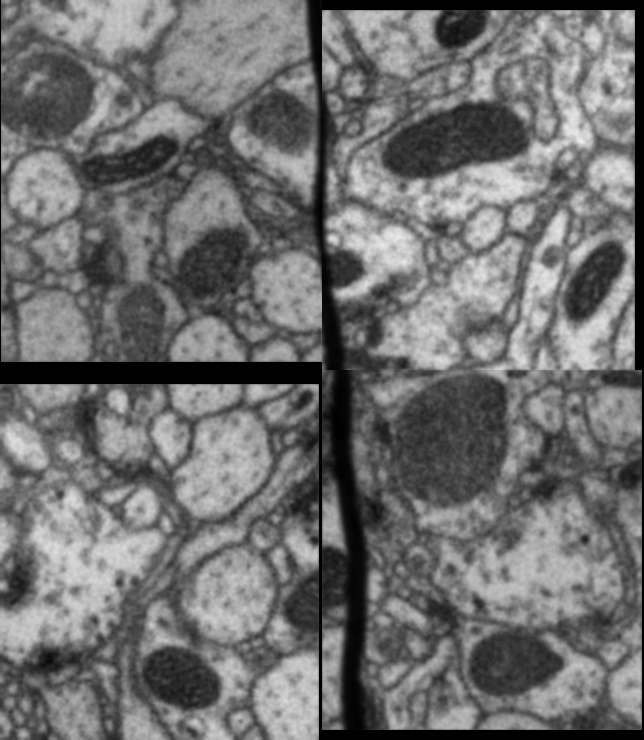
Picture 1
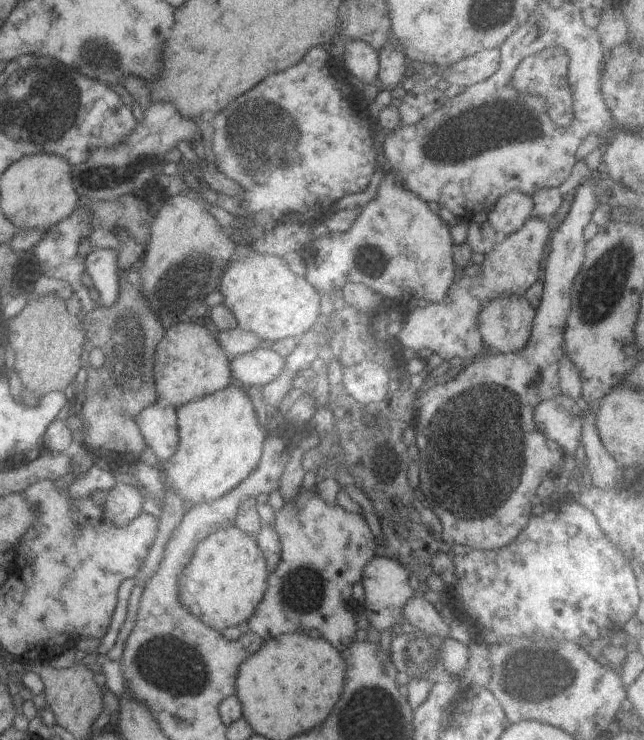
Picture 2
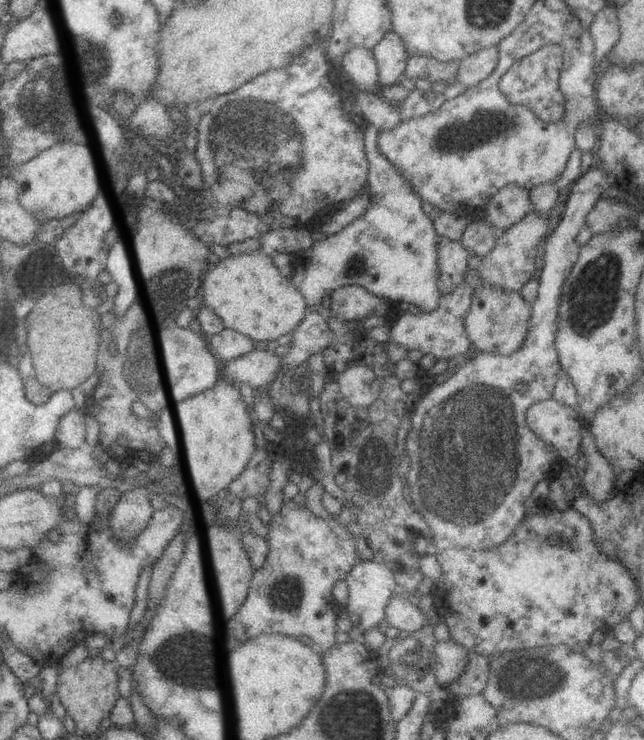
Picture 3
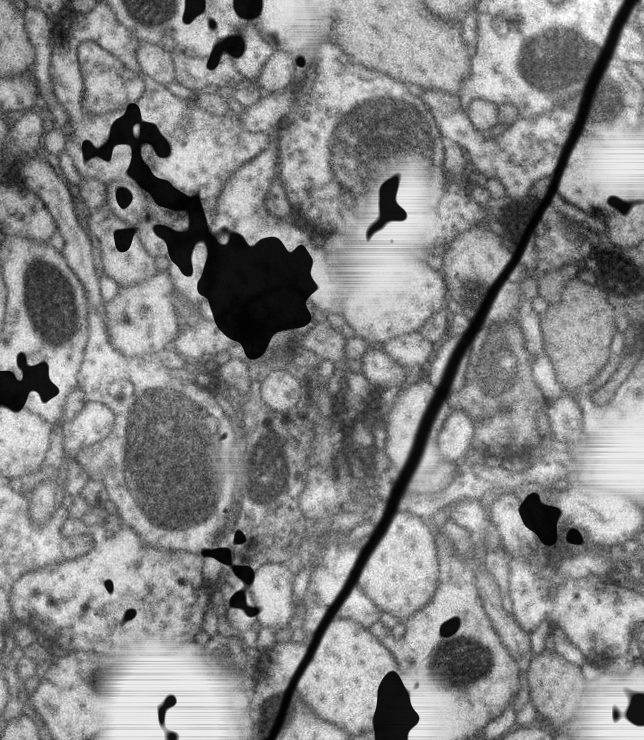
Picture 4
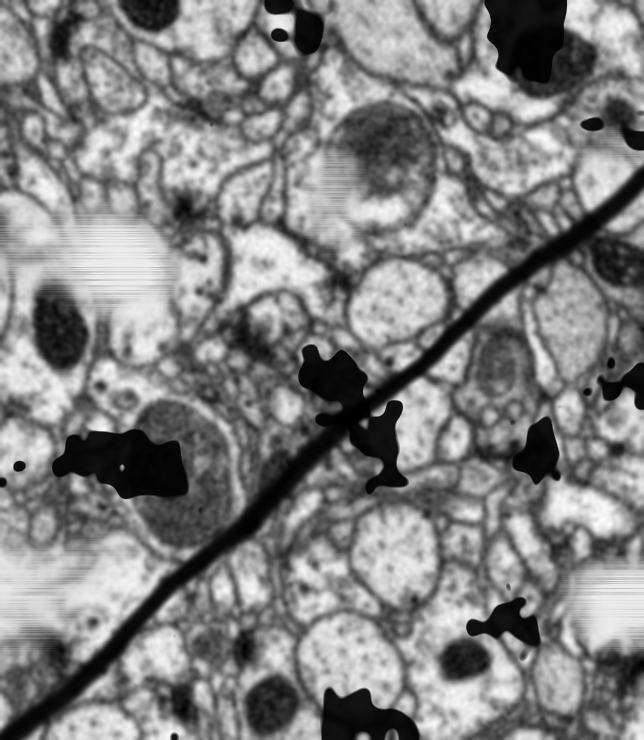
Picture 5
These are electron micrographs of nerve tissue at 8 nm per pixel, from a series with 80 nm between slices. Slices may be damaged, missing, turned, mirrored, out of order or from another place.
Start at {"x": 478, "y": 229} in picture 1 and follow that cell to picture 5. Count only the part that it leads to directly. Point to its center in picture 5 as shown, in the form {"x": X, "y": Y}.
{"x": 121, "y": 199}

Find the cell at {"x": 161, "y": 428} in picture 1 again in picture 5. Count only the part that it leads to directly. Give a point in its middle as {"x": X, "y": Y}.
{"x": 456, "y": 442}

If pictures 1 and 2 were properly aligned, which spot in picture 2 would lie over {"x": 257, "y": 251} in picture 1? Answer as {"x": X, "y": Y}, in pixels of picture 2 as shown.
{"x": 232, "y": 261}

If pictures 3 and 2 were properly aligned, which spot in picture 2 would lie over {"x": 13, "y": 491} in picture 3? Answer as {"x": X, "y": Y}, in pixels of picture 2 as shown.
{"x": 5, "y": 493}

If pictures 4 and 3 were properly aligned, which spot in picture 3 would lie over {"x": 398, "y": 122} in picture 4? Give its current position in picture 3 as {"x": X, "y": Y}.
{"x": 241, "y": 121}

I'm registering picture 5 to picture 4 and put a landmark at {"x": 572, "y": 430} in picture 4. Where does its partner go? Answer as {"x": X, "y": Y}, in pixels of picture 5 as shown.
{"x": 579, "y": 428}

